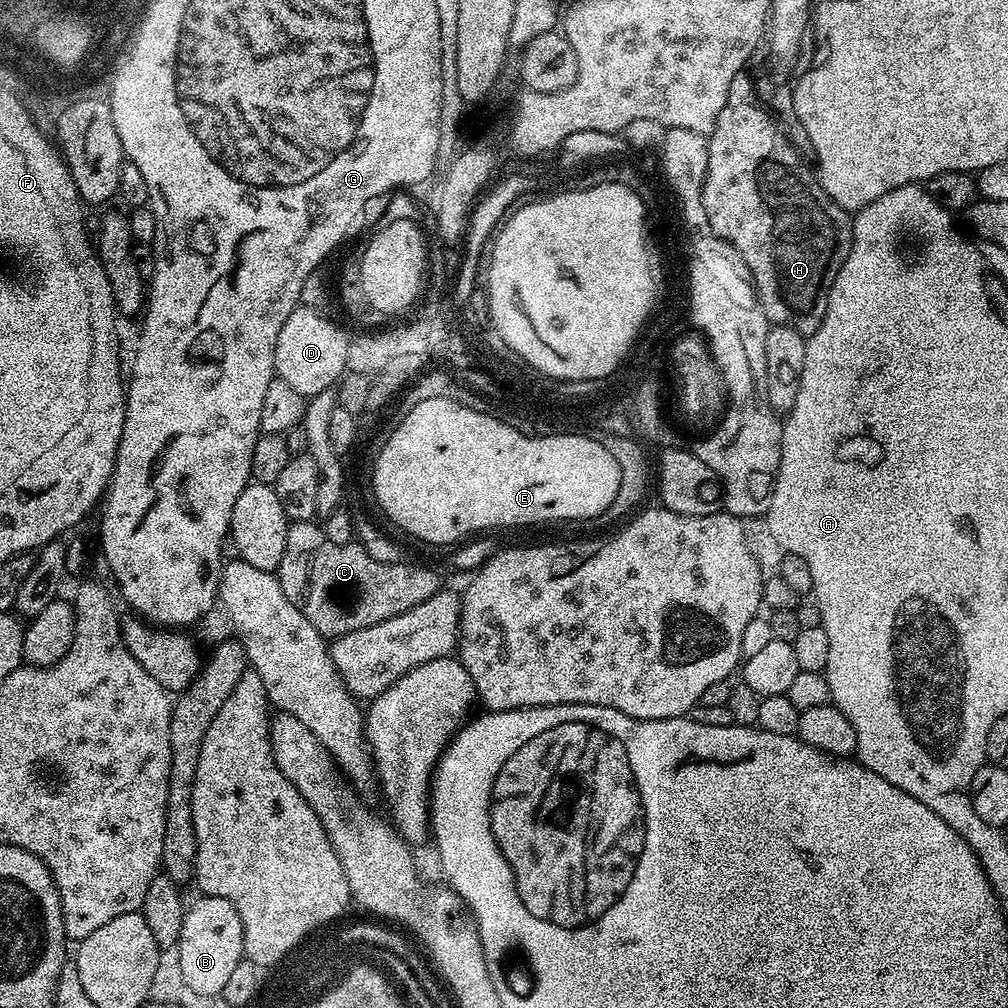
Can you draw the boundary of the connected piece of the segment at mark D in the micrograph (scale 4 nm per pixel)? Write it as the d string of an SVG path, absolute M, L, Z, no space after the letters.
M298 306L290 318L282 322L282 330L278 333L278 346L274 346L276 376L305 398L317 396L322 390L332 388L344 375L349 367L348 350L349 337L344 337L338 325L331 324L317 309Z

